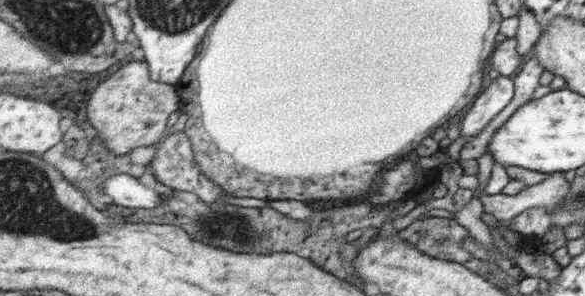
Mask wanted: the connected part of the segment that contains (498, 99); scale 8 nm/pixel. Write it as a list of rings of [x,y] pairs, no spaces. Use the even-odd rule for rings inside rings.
[[[499,75],[495,79],[488,80],[484,91],[476,96],[472,107],[466,109],[462,115],[459,135],[468,143],[474,139],[482,128],[498,114],[513,96],[513,81],[509,76]]]

